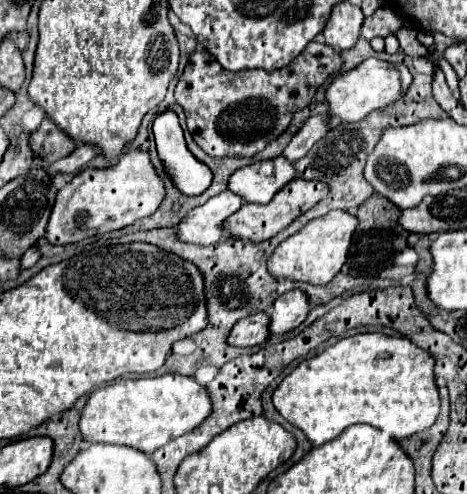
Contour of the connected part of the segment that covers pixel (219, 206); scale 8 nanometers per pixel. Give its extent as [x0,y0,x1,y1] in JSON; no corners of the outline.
[177,190,243,246]

